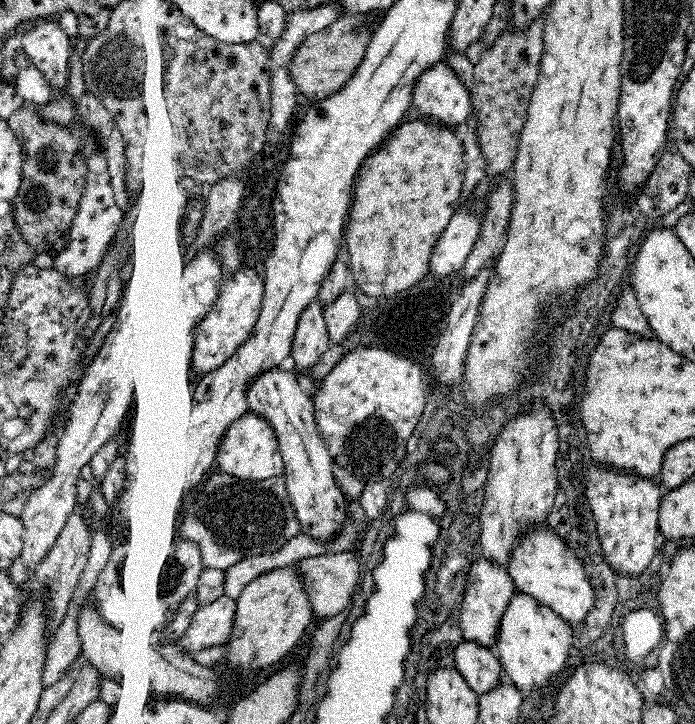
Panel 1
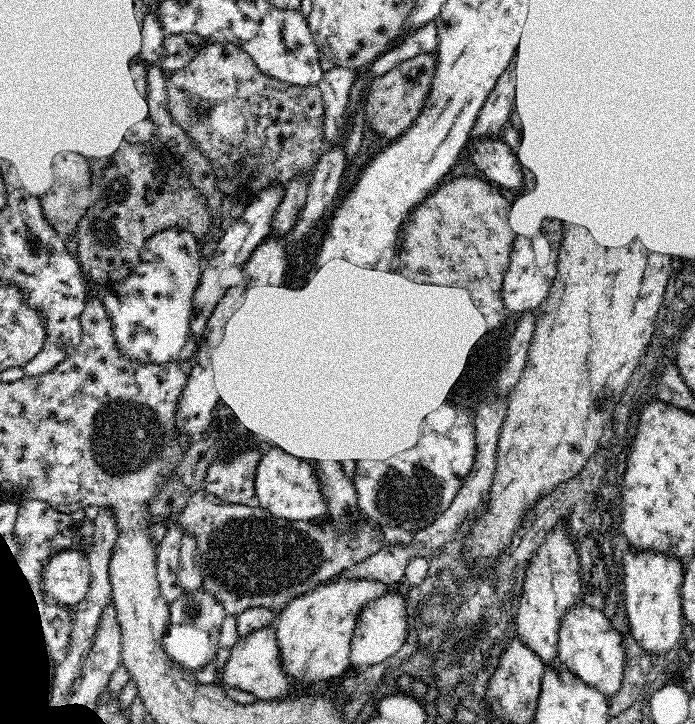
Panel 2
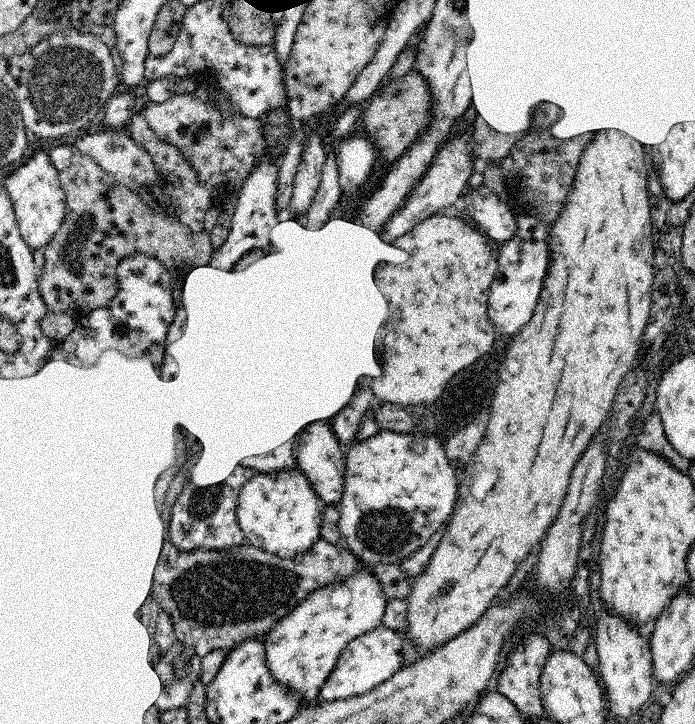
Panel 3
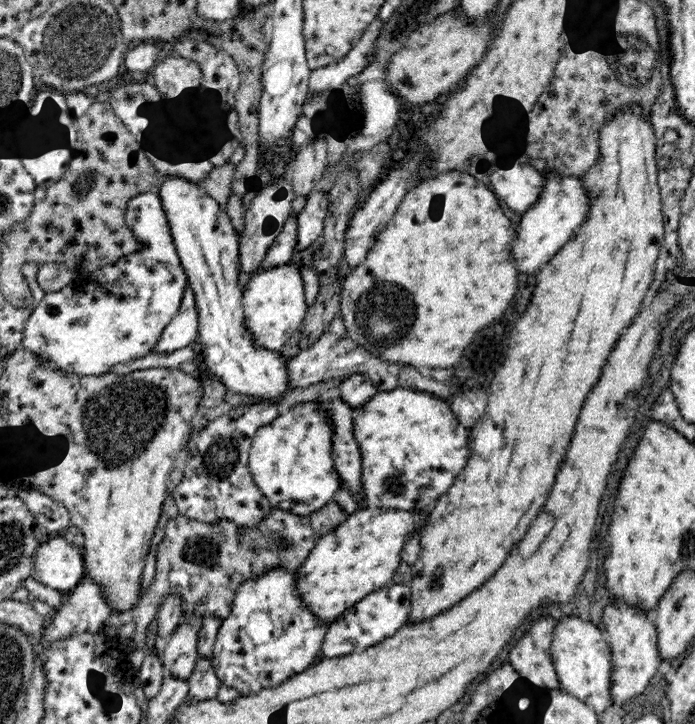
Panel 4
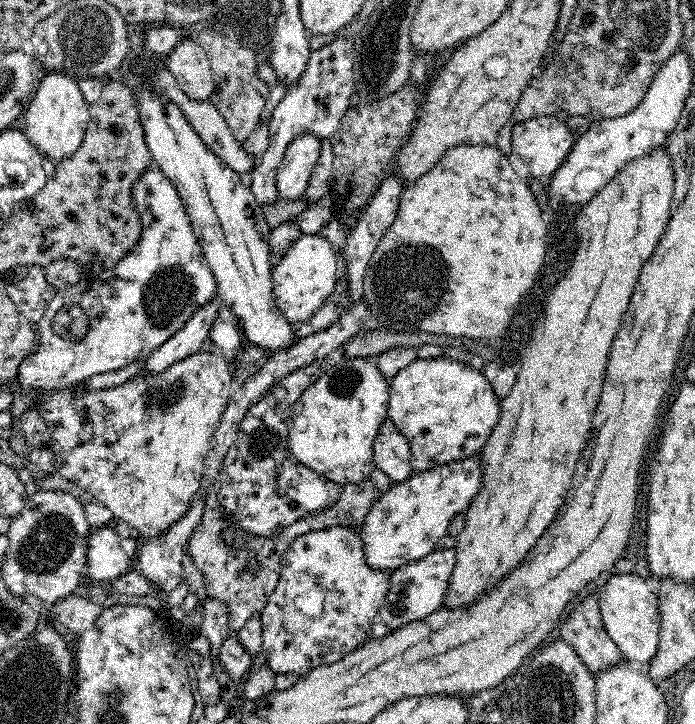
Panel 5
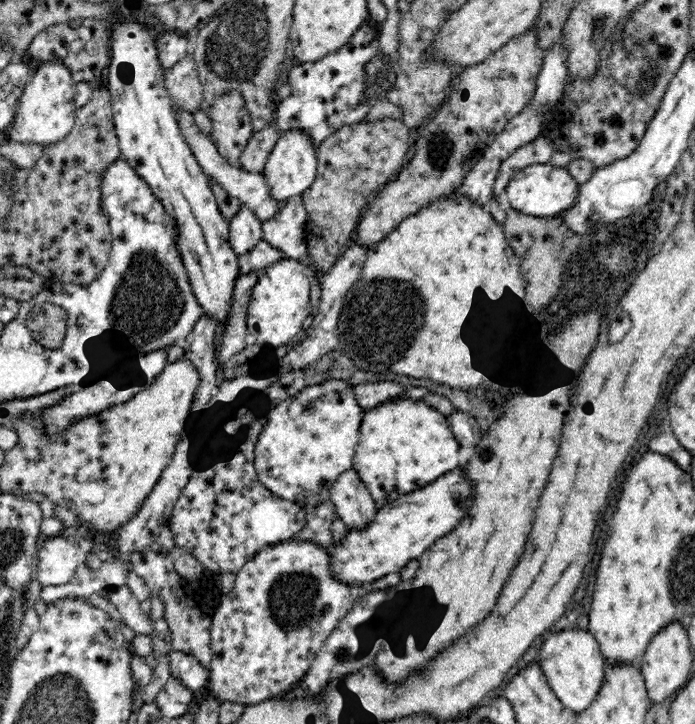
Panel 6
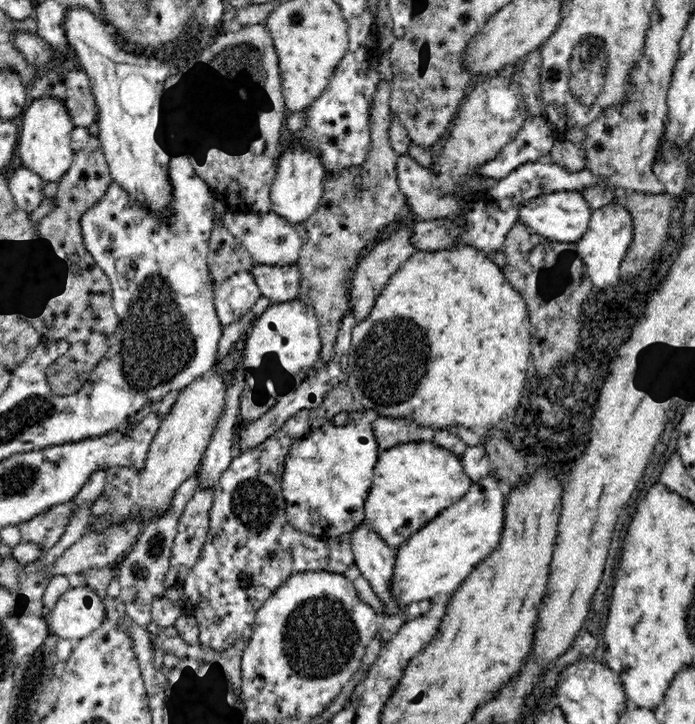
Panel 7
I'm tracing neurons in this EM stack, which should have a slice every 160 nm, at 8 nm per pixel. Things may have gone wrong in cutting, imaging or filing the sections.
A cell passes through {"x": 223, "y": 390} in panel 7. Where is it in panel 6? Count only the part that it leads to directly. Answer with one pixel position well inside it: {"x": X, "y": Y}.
{"x": 104, "y": 468}

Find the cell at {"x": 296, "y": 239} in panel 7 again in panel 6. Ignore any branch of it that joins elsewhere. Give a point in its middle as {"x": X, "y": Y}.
{"x": 251, "y": 188}

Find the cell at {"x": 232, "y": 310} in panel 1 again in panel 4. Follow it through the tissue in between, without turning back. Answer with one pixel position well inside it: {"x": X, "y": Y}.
{"x": 274, "y": 301}

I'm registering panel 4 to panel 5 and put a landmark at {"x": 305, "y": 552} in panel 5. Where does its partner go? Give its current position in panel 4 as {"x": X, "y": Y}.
{"x": 258, "y": 577}

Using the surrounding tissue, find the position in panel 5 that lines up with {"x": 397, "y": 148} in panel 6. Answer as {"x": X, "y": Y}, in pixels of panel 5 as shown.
{"x": 410, "y": 114}

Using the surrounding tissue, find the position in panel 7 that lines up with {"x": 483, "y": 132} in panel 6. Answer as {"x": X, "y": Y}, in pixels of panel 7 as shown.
{"x": 480, "y": 163}

